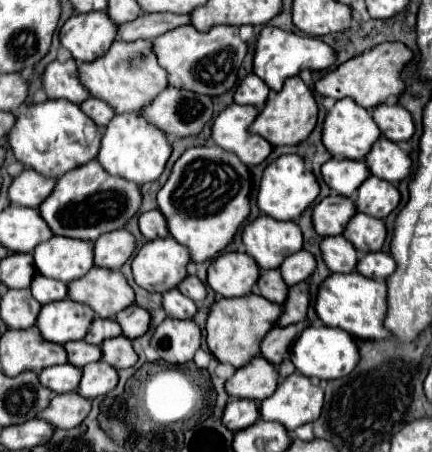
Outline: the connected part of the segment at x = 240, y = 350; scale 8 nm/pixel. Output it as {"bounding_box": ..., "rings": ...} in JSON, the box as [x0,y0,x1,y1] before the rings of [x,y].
{"bounding_box":[206,294,282,368],"rings":[[[246,294],[240,298],[220,298],[216,300],[206,318],[206,344],[210,352],[218,358],[218,362],[230,362],[234,368],[242,368],[250,362],[252,356],[258,354],[258,344],[262,334],[266,334],[274,320],[282,314],[282,304],[274,304],[258,294]]]}

